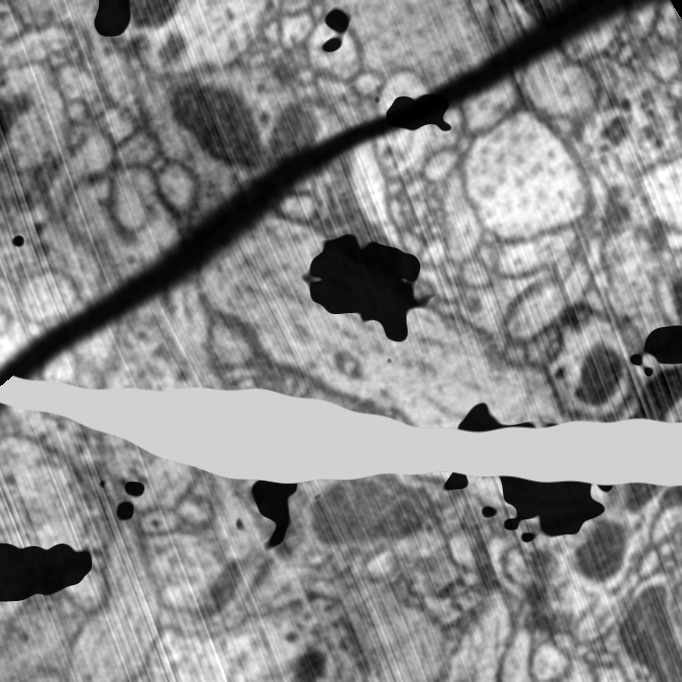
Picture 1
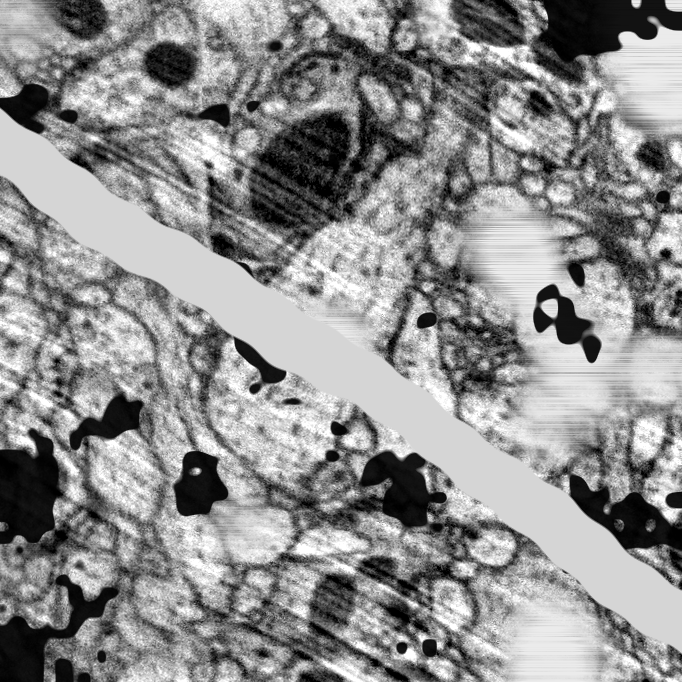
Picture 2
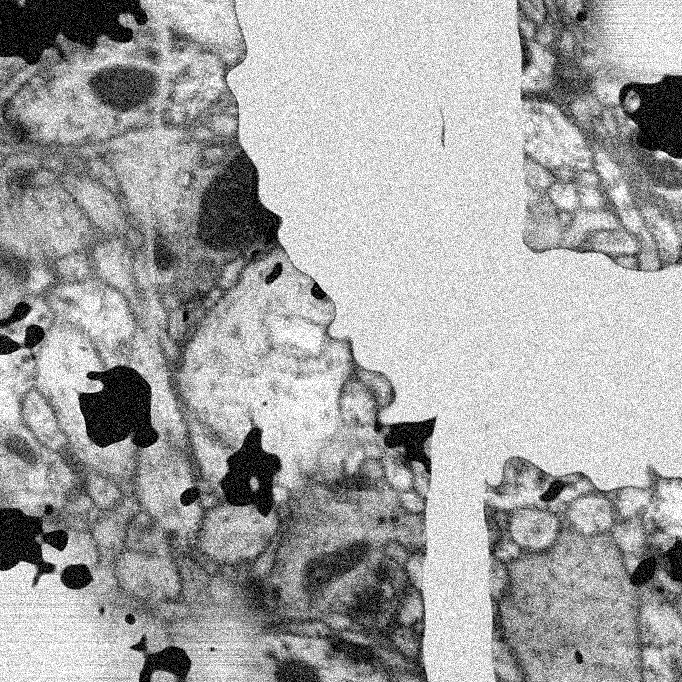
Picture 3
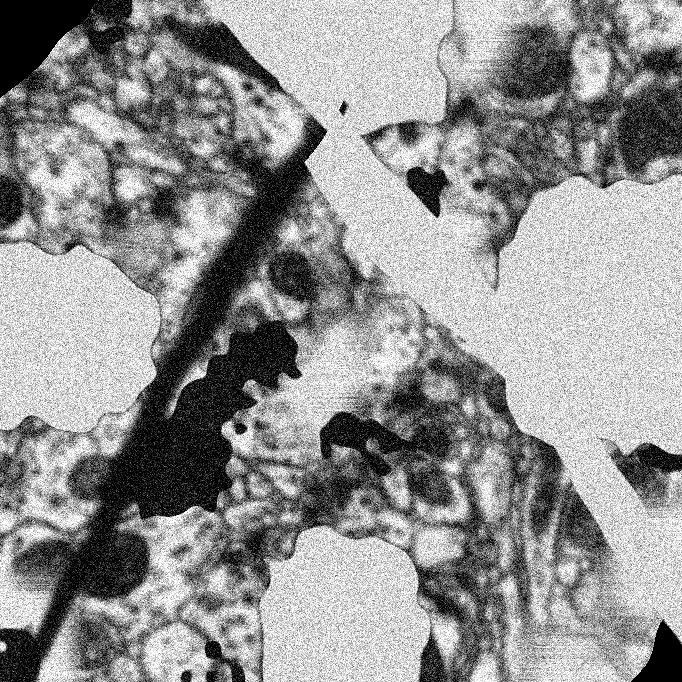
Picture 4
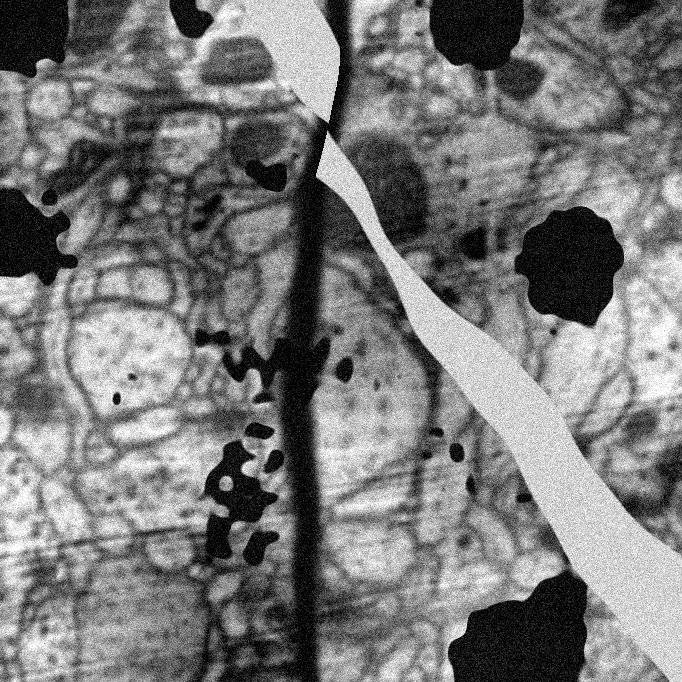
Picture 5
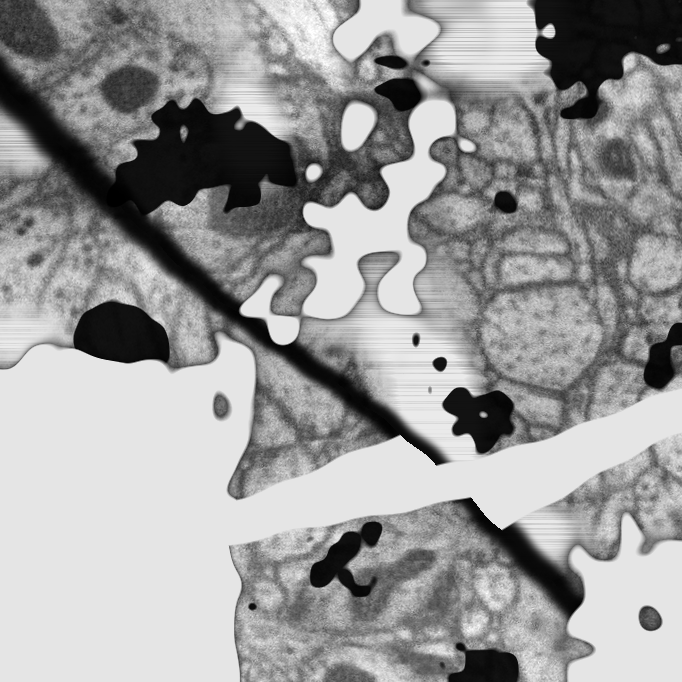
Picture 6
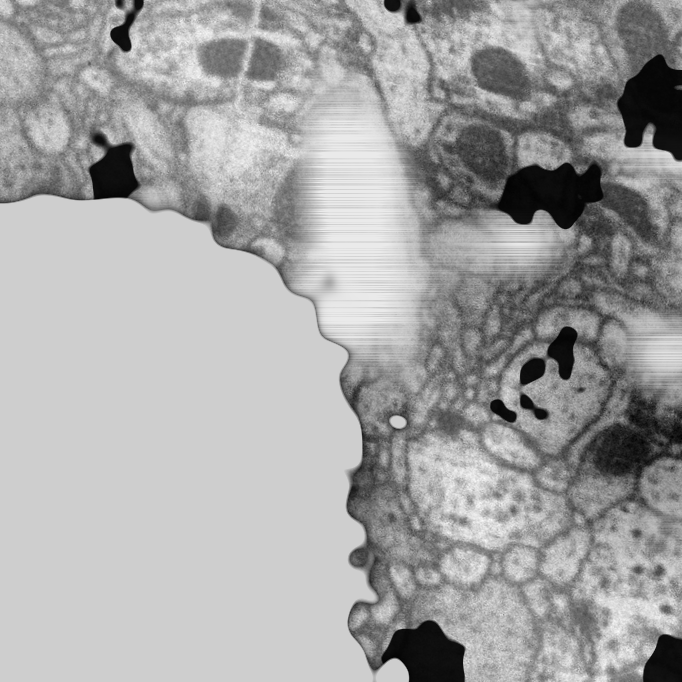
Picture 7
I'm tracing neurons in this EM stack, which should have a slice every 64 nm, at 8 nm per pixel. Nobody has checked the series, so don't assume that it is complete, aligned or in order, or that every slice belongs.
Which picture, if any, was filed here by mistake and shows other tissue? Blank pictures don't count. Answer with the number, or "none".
4

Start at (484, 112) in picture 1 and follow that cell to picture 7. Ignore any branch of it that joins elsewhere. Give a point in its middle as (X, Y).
(510, 447)

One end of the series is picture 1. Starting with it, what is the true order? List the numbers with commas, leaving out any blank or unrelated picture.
1, 2, 6, 3, 5, 7

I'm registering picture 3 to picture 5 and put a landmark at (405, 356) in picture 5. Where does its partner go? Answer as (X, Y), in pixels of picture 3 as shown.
(199, 343)

